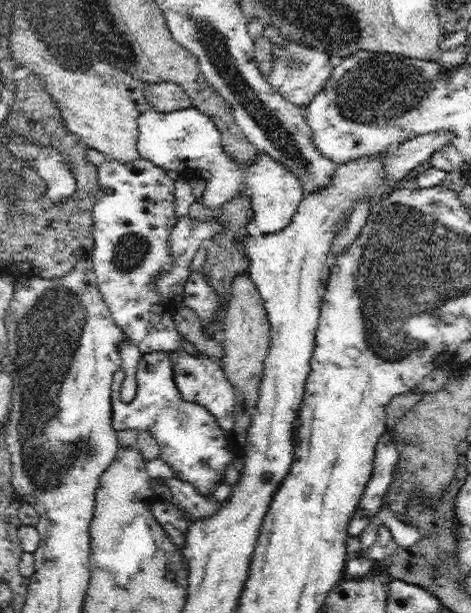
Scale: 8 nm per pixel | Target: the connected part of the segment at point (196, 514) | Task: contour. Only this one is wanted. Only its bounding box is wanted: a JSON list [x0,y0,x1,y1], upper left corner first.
[164,476,222,520]

